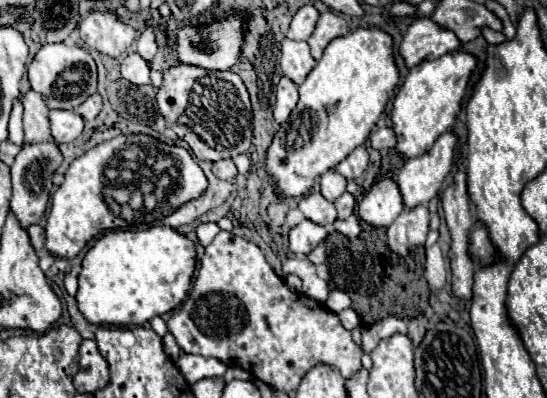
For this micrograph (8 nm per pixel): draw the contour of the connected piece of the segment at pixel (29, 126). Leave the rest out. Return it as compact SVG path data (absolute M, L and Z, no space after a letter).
M28 91L22 97L24 105L24 145L52 141L48 107L36 91Z

